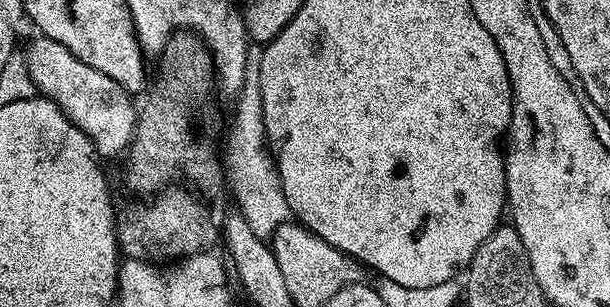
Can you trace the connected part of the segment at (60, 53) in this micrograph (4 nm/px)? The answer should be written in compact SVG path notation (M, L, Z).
M39 35L25 51L27 68L35 82L35 90L44 99L53 100L93 141L96 152L104 160L114 155L122 156L135 138L137 107L132 96L113 77L105 77L101 69L85 65L61 41L53 41L48 35Z

